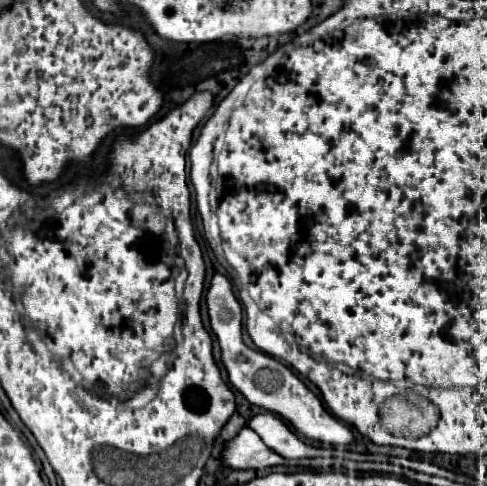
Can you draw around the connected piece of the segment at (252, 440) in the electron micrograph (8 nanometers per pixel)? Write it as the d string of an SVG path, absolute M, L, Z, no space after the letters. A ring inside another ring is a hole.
M248 426L240 430L240 434L230 440L226 444L224 450L224 464L228 468L240 468L240 470L258 470L258 468L268 468L268 466L278 466L278 464L288 464L288 466L296 466L296 464L310 464L304 460L286 460L280 454L276 454L274 450L270 450L262 438L258 438L258 434L254 430L250 430Z

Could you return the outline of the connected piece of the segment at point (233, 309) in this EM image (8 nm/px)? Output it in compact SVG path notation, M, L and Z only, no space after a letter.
M216 274L212 278L206 302L208 302L210 326L222 348L222 362L228 370L230 384L236 390L240 390L250 404L284 416L286 420L292 422L292 426L298 432L302 432L310 440L318 440L318 442L326 442L326 444L350 444L352 442L352 432L322 406L318 396L312 394L288 366L284 366L282 362L278 362L276 358L272 358L260 350L248 348L244 344L242 328L240 328L242 306L236 300L236 296L232 292L232 284L228 282L226 276Z

